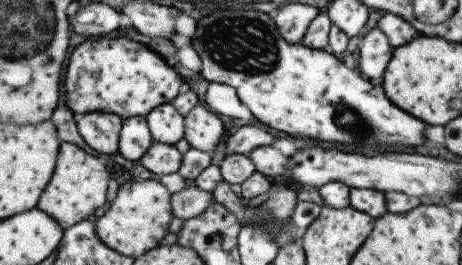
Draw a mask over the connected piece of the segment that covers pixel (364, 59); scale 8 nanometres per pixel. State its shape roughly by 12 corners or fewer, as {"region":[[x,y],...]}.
{"region":[[375,26],[362,38],[356,68],[381,79],[393,50]]}

